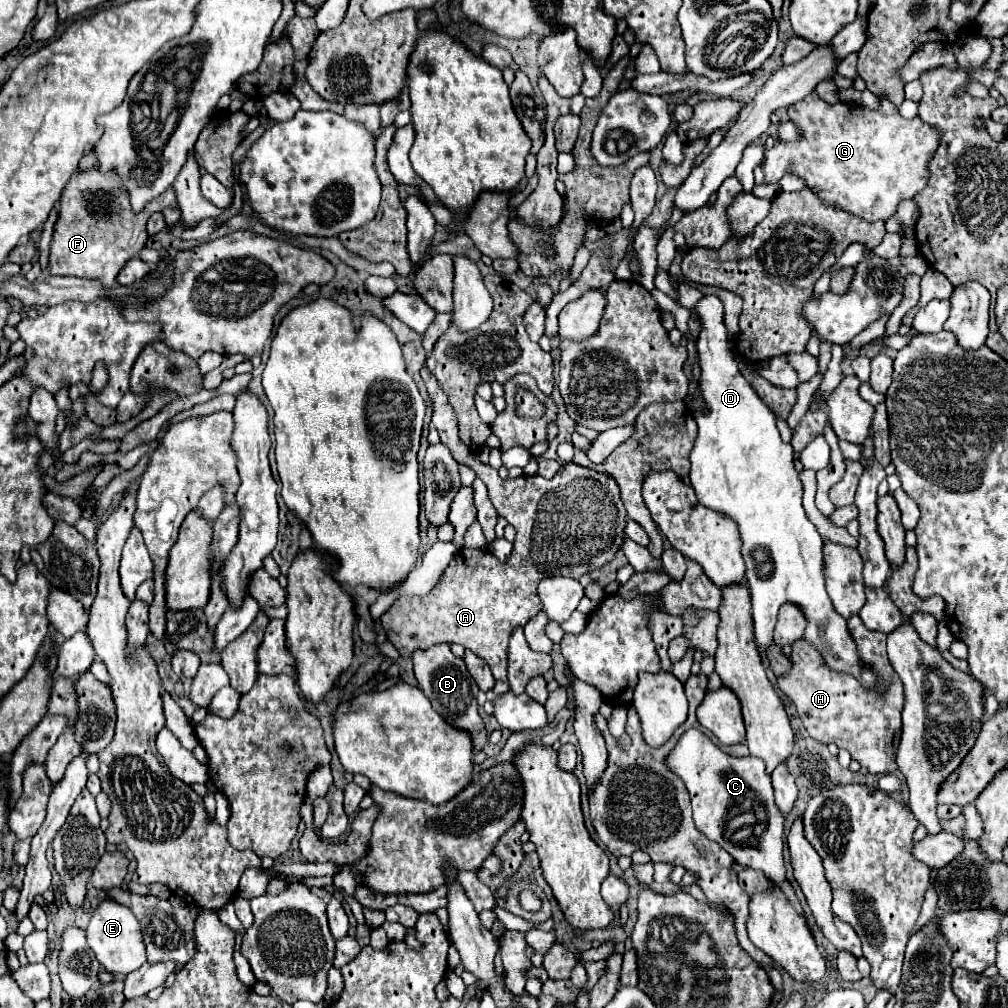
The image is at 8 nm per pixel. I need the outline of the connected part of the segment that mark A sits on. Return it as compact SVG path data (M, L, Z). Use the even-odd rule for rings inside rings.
M426 364L420 374L434 402L432 424L438 428L440 440L452 450L452 456L460 464L472 468L486 484L498 514L504 516L518 534L506 562L498 562L498 558L484 548L458 550L458 564L456 560L448 564L428 596L412 600L396 598L382 614L380 622L388 642L394 644L402 658L412 658L414 650L424 650L436 642L456 642L484 658L496 680L506 680L506 650L512 630L524 626L542 610L536 592L538 582L548 576L570 576L578 580L582 574L606 564L620 550L620 540L624 540L626 508L620 500L618 484L610 476L578 464L562 466L550 480L542 476L502 480L492 466L482 464L460 440L458 418Z

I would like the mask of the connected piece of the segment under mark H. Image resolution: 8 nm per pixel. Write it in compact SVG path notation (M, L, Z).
M798 640L792 652L792 670L786 678L778 678L782 692L794 702L804 728L818 742L834 742L852 754L860 766L868 768L870 774L894 774L896 772L896 746L900 742L902 720L900 712L904 706L902 682L892 684L888 698L876 698L876 694L864 694L854 678L848 674L836 674L824 666L820 652Z

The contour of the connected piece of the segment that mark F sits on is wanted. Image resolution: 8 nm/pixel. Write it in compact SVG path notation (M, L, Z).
M98 168L76 170L60 198L58 220L50 244L48 272L60 276L98 278L106 288L112 288L124 264L138 256L138 252L146 246L146 220L150 214L168 206L178 206L174 188L168 188L164 194L148 202L140 212L134 212L128 190L120 186L120 180L114 176L114 172L104 174Z

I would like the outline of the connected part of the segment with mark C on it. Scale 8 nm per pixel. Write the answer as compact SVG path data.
M688 730L668 756L668 768L684 780L692 800L694 824L702 834L718 842L736 864L762 870L774 882L788 880L782 864L784 818L776 810L770 776L760 758L734 758L722 752L704 732Z

